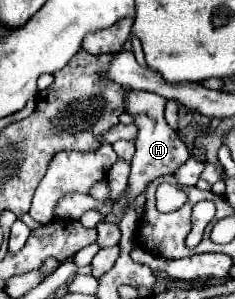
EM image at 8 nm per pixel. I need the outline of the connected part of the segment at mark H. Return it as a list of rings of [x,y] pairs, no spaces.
[[[129,89],[125,95],[125,111],[133,117],[135,127],[137,127],[137,151],[131,163],[131,175],[129,175],[129,185],[127,185],[127,203],[123,211],[135,201],[137,195],[141,195],[147,185],[167,173],[175,173],[187,159],[189,159],[189,149],[185,143],[177,137],[177,133],[167,125],[163,111],[165,111],[165,97],[159,97],[157,93],[147,93],[147,91],[133,91]]]

